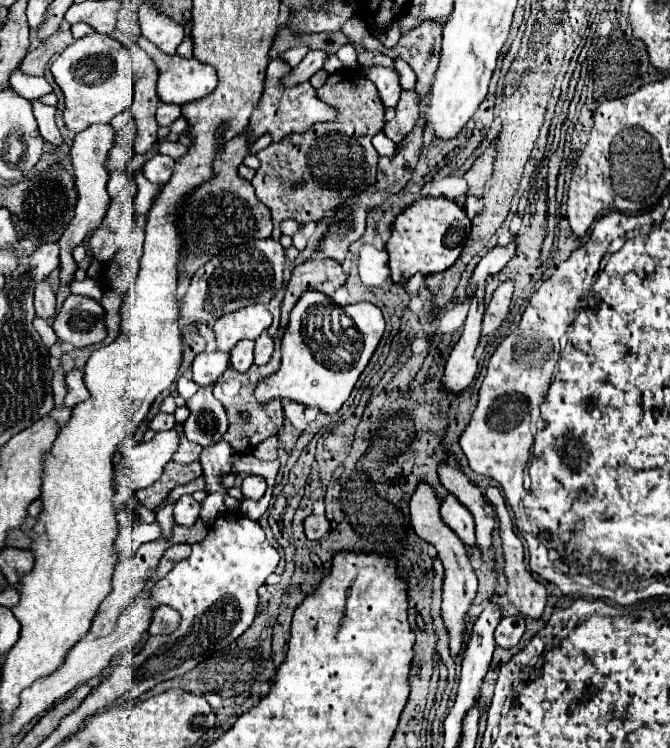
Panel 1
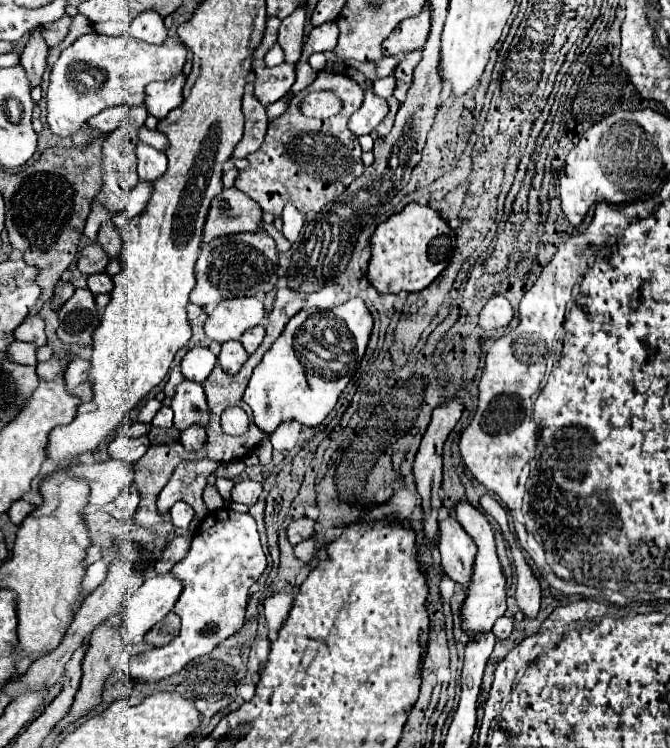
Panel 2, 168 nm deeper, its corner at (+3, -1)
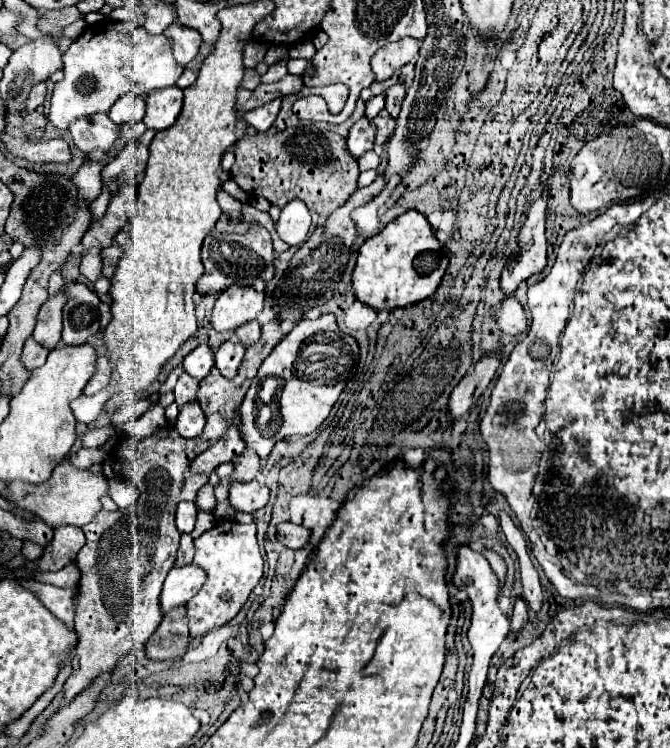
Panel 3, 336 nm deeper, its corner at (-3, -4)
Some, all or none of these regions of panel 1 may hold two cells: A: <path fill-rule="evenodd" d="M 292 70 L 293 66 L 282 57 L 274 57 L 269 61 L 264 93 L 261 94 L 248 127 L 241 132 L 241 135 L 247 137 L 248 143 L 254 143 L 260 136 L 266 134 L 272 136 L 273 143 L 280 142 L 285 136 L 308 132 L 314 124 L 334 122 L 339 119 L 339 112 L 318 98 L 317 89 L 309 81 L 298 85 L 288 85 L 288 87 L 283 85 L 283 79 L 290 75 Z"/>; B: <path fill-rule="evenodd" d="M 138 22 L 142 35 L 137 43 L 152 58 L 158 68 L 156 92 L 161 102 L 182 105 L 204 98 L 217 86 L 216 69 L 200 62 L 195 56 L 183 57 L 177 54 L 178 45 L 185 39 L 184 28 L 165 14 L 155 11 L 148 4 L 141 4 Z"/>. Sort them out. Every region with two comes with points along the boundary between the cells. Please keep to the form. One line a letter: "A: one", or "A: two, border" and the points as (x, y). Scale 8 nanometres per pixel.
A: one
B: two, border (141, 36), (146, 37), (165, 54), (176, 54)

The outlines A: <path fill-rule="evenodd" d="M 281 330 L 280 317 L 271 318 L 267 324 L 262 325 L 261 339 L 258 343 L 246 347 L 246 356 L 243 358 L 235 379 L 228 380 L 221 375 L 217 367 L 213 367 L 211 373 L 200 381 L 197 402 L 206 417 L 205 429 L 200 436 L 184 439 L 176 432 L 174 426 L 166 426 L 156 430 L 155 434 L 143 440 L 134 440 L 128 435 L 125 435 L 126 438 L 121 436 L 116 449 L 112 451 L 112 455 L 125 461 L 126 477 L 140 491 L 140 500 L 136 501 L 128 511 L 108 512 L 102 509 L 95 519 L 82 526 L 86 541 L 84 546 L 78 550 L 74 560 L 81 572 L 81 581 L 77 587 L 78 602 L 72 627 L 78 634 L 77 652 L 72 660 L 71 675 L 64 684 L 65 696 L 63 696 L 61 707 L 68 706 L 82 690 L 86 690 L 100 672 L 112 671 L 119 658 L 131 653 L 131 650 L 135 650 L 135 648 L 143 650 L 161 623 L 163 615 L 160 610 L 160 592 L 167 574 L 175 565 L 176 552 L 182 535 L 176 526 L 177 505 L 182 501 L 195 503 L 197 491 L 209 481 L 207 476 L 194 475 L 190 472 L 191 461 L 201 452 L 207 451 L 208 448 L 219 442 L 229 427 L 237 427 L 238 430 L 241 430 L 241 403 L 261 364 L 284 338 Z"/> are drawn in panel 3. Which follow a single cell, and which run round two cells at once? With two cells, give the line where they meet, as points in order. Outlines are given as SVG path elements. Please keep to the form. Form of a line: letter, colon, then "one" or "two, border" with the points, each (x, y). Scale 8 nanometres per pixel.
A: one

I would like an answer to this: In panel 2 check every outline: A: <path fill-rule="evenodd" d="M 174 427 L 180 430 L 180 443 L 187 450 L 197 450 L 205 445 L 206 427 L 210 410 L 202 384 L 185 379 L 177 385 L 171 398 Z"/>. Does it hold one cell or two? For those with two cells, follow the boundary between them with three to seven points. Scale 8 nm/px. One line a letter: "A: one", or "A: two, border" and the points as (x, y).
A: two, border (205, 428), (195, 423), (180, 430)

